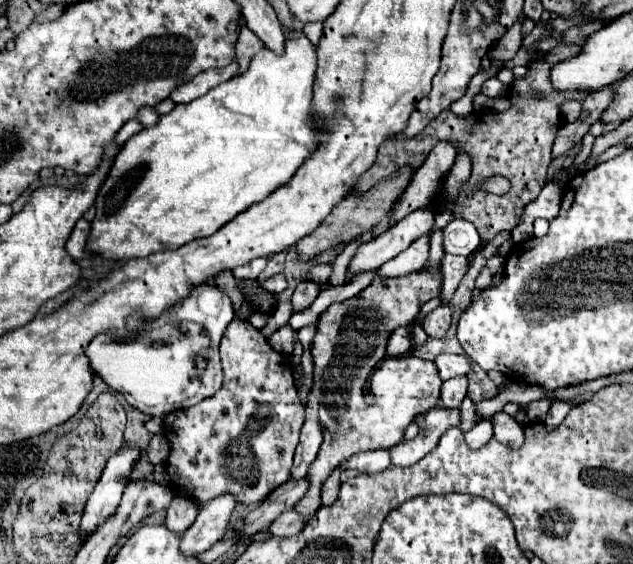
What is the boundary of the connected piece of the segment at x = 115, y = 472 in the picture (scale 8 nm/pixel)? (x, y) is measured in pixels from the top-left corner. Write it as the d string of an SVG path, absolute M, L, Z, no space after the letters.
M124 446L114 456L110 456L84 510L84 518L80 526L80 534L84 534L84 538L94 534L94 530L108 516L116 512L122 498L122 490L130 478L132 466L140 458L140 452L142 450L138 446Z

